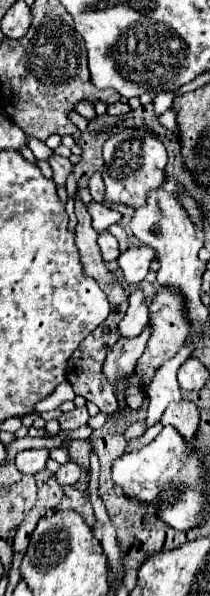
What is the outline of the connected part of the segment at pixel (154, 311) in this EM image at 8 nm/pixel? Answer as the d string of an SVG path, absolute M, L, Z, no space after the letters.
M163 287L157 293L157 297L153 299L153 303L149 305L149 323L153 325L153 333L147 341L147 351L137 361L137 375L141 375L145 379L145 385L149 385L149 377L153 377L157 365L161 365L169 357L173 357L173 353L177 353L177 349L181 349L181 345L189 337L191 323L185 317L185 297L181 297L181 291L177 291L173 287L167 287L167 289Z

